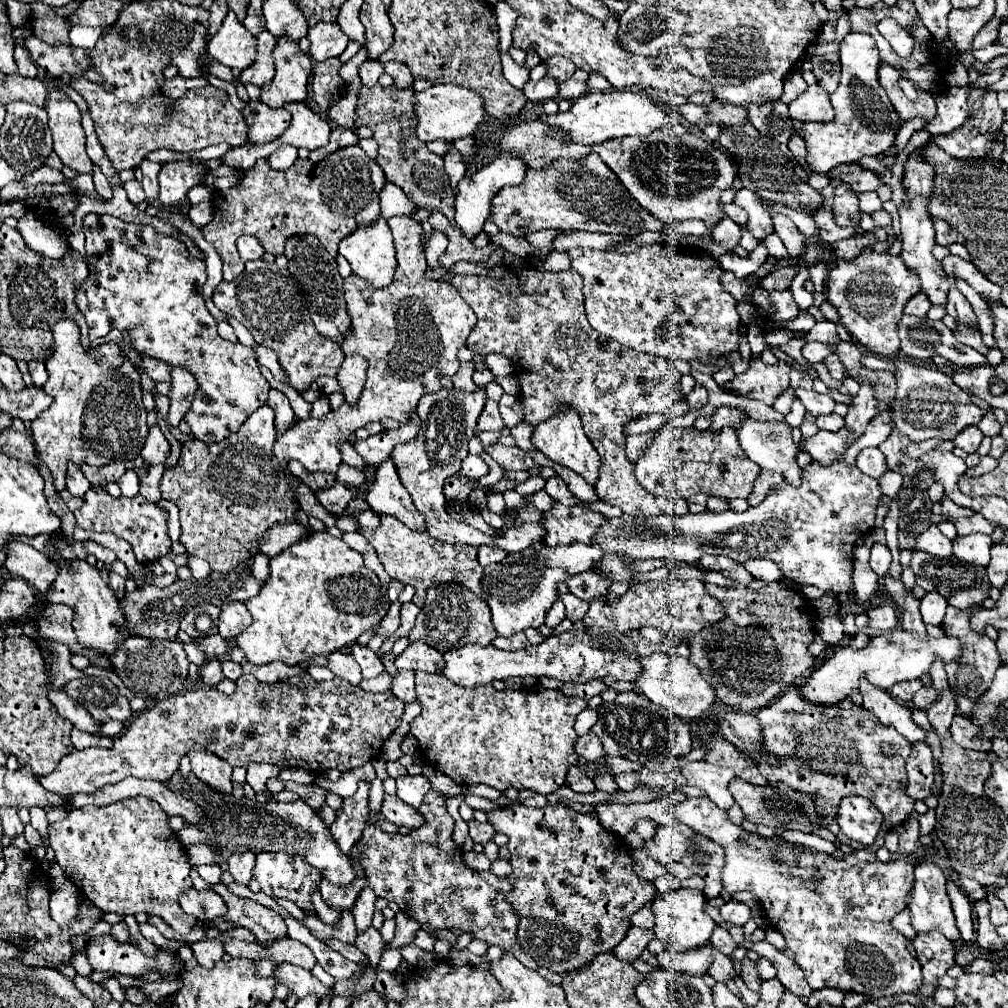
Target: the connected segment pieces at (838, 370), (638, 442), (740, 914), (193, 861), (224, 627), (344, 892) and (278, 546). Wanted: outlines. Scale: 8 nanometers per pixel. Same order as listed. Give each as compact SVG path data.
M831 354L831 356L825 358L825 366L829 368L829 372L831 372L831 376L833 376L835 380L843 380L843 378L847 378L847 370L843 368L841 360L839 360L835 354Z
M649 432L649 434L643 434L643 436L629 436L627 438L627 446L625 446L625 452L627 452L627 460L629 462L635 462L637 456L641 454L641 448L647 446L647 442L651 440L655 432Z
M735 900L725 902L725 906L723 906L719 912L721 912L721 918L723 918L725 922L731 922L731 924L735 924L735 926L743 926L743 924L749 922L749 918L751 918L749 908L747 908L745 904L741 904L741 902L735 902Z
M195 845L191 847L187 853L189 863L192 867L214 864L215 854L207 845Z
M227 602L221 604L219 622L221 622L221 636L233 640L251 624L251 614L245 602Z
M351 856L351 868L353 872L357 874L355 880L351 884L331 884L327 880L323 880L321 884L321 894L323 894L323 900L331 906L331 908L339 908L339 910L349 910L355 902L355 898L359 896L359 892L365 888L367 884L367 876L365 876L365 870L363 870L363 864L357 860L357 856L353 858Z
M301 522L277 524L263 534L257 548L259 548L259 554L265 554L267 558L275 558L277 554L281 554L281 550L289 548L303 536L307 536L307 528Z

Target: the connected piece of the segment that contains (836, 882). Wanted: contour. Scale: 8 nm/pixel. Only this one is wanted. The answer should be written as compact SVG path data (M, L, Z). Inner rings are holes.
M707 796L679 802L673 808L673 816L681 824L687 824L695 832L707 834L713 842L725 846L727 862L723 866L723 886L729 894L747 890L761 902L769 924L785 936L795 964L805 972L805 980L813 990L839 988L871 996L873 1000L919 990L921 964L907 952L907 938L891 926L893 916L907 908L907 894L913 886L915 868L911 860L897 858L891 862L879 862L871 850L853 850L843 858L835 858L833 854L823 854L803 844L763 838L743 830L741 824L731 822L727 810L715 806L715 802Z

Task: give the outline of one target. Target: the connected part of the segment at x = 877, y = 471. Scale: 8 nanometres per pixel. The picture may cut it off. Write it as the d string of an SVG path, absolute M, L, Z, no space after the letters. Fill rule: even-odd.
M865 448L857 456L857 468L871 478L881 478L887 472L887 462L879 448Z

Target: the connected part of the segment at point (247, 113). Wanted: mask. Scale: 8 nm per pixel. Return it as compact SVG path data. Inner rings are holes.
M249 102L241 110L241 114L249 128L249 142L253 144L265 144L275 140L283 134L283 130L287 130L291 122L291 114L285 108L269 108L263 102Z

